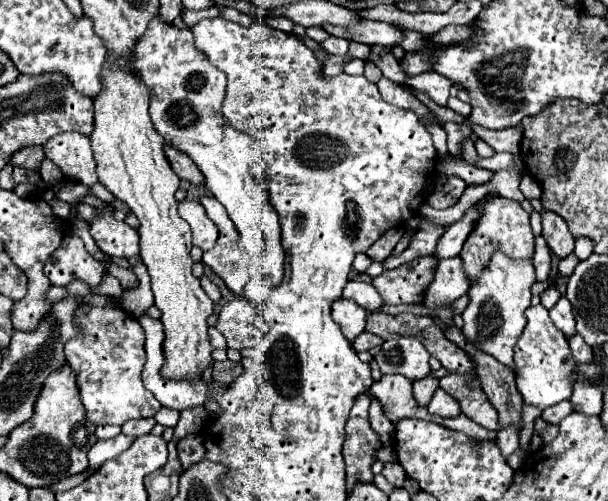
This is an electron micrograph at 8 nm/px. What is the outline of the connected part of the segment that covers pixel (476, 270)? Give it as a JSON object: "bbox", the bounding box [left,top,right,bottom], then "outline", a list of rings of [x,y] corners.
{"bbox":[460,196,534,284],"outline":[[[492,196],[482,202],[480,220],[476,220],[460,254],[464,262],[464,274],[468,276],[470,284],[474,284],[480,278],[482,270],[488,266],[494,252],[498,250],[514,260],[532,260],[534,258],[534,234],[530,228],[530,216],[522,210],[518,202],[506,200],[502,196]]]}

